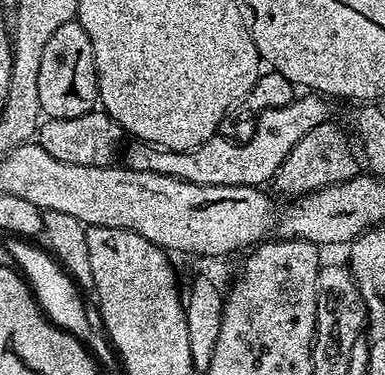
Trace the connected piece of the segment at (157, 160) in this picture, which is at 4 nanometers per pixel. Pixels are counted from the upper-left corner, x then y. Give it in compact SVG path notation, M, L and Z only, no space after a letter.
M318 93L299 94L291 103L280 109L261 112L257 116L258 124L255 125L250 139L244 140L243 143L233 143L232 140L225 139L225 134L222 133L214 135L190 151L163 151L153 145L134 141L131 142L130 148L125 148L124 163L132 169L164 173L196 185L261 188L269 184L276 169L284 165L284 157L292 153L292 145L296 145L296 141L300 141L300 137L306 136L311 129L316 129L316 125L331 118L330 103L329 98Z

